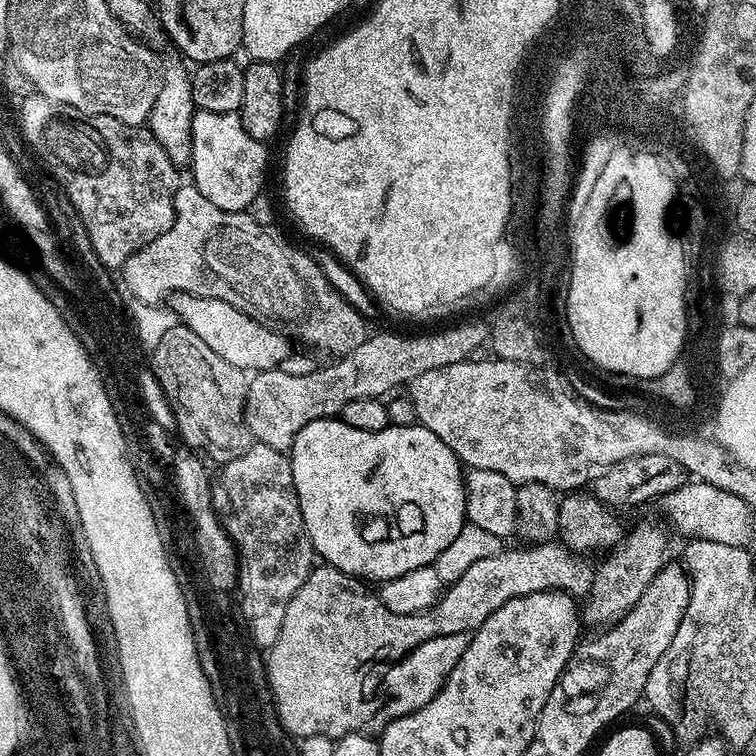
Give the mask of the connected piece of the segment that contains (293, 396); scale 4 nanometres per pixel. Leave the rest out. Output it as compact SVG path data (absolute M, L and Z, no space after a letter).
M456 324L453 328L444 328L441 332L424 332L421 336L395 336L392 332L380 332L369 335L353 352L331 361L329 368L317 367L314 374L291 375L278 368L268 368L264 372L256 372L248 381L248 393L244 403L244 420L252 432L253 441L265 444L274 450L287 453L292 447L294 438L302 426L315 420L327 420L339 417L342 406L346 402L354 402L354 398L384 398L395 393L396 388L407 385L418 374L426 374L426 370L438 370L438 366L454 366L454 362L475 357L480 347L485 346L490 336L490 328L484 324Z

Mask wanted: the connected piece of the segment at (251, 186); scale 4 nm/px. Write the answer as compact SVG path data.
M198 110L192 115L191 183L202 190L202 195L214 202L218 210L243 212L266 188L264 175L268 172L268 152L264 148L267 148L265 141L246 134L239 112L214 114L210 110Z

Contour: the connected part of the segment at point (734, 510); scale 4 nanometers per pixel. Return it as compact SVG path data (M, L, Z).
M690 480L666 492L661 510L670 515L673 528L685 539L721 542L726 546L749 547L754 538L754 516L751 505L737 495L710 486L704 481Z

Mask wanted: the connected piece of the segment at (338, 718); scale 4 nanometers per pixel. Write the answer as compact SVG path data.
M559 542L529 544L521 547L521 549L521 552L519 552L516 548L505 547L501 552L490 558L482 558L482 562L474 562L474 566L470 566L470 570L466 570L466 574L462 574L462 578L458 578L443 589L442 598L437 600L433 607L429 608L427 612L416 612L413 616L403 616L402 614L394 614L394 610L386 610L386 606L380 601L379 595L373 589L371 592L368 589L371 587L357 577L331 566L313 567L312 573L306 578L306 582L302 582L302 590L298 590L298 594L294 594L294 598L286 606L286 614L282 619L282 630L278 633L278 642L274 642L274 646L267 649L266 652L266 656L268 656L266 684L270 690L272 687L270 700L275 705L276 715L280 718L281 726L293 738L303 738L305 736L339 738L351 732L379 734L384 731L387 724L402 718L406 714L414 714L414 710L422 710L422 706L426 706L430 702L430 698L434 698L438 694L438 690L442 690L446 678L454 670L458 658L462 658L466 646L470 646L474 634L478 634L482 622L486 622L486 618L490 614L494 614L494 610L498 610L498 606L506 606L506 602L510 602L510 598L522 598L526 594L534 594L535 592L566 592L573 598L584 598L591 592L594 564L593 561L588 561L589 557L587 555L573 552L572 549Z

